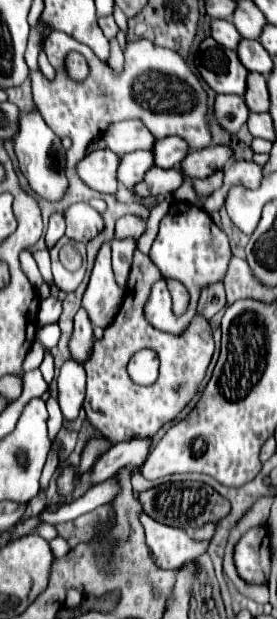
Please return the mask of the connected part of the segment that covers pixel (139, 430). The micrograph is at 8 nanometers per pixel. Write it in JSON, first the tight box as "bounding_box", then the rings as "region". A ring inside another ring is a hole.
{"bounding_box":[83,249,213,443],"region":[[[135,249],[135,257],[133,257],[133,267],[129,273],[129,281],[127,281],[127,291],[123,297],[123,305],[117,313],[117,317],[113,319],[113,323],[105,329],[105,335],[101,341],[95,341],[91,359],[85,363],[85,371],[87,371],[87,397],[83,403],[83,409],[87,413],[89,423],[99,431],[101,437],[105,437],[111,443],[121,443],[127,439],[137,439],[137,437],[145,437],[145,439],[153,439],[165,425],[169,425],[185,407],[187,403],[197,395],[197,389],[201,385],[201,381],[205,379],[207,367],[211,363],[213,357],[213,335],[211,335],[211,327],[205,319],[197,317],[191,321],[191,327],[187,329],[187,333],[183,335],[171,335],[171,333],[163,333],[159,329],[155,329],[153,325],[149,325],[143,317],[143,305],[149,297],[151,285],[161,279],[161,271],[157,271],[157,267],[151,263],[149,255],[143,255]],[[139,349],[153,349],[159,359],[161,359],[161,367],[159,367],[159,379],[149,385],[149,387],[141,387],[135,385],[129,375],[127,375],[127,363],[131,359],[131,355]]]}

